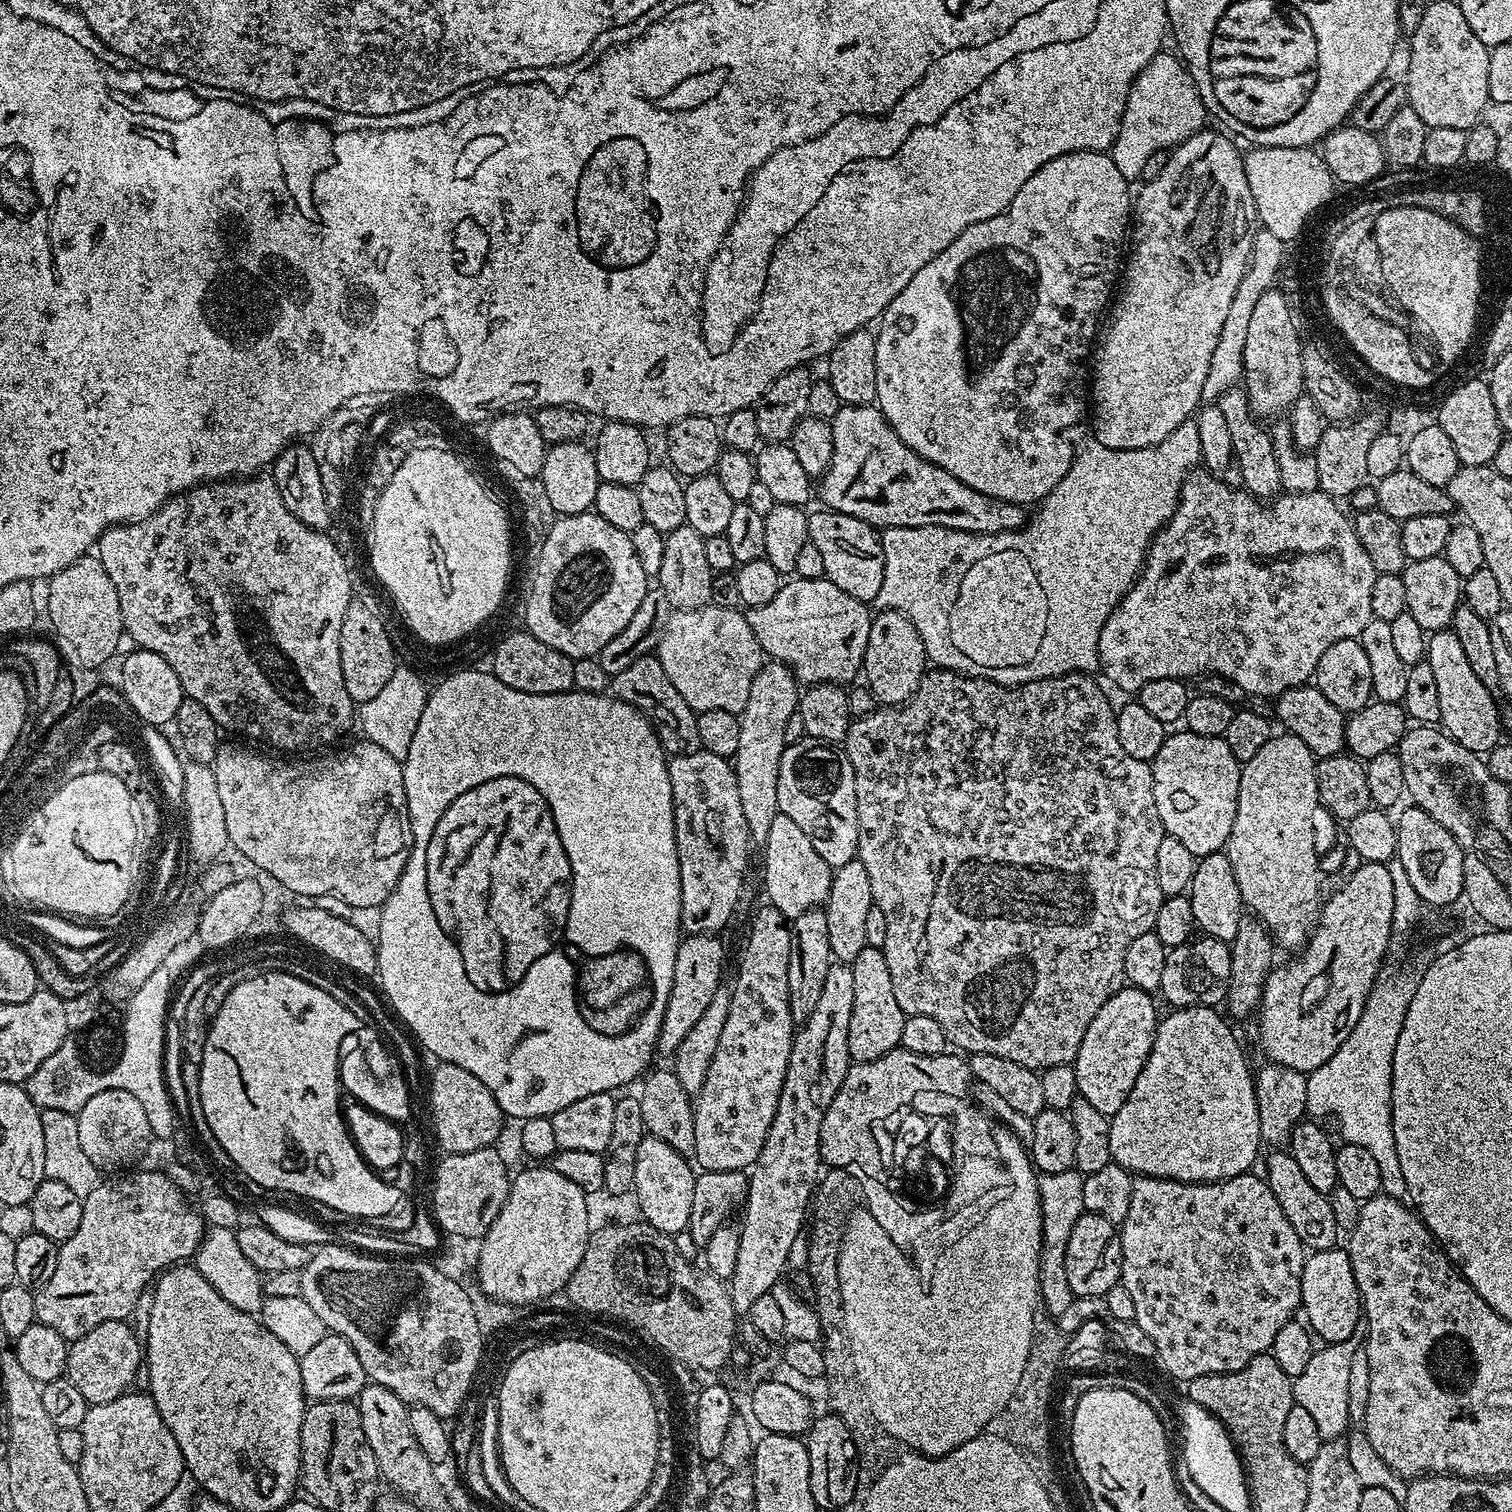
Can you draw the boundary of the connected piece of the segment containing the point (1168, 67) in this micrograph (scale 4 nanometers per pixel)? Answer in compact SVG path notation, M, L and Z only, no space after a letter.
M1167 50L1157 52L1156 57L1140 71L1128 92L1128 101L1122 114L1118 138L1110 149L1114 166L1118 166L1120 173L1130 182L1136 182L1136 179L1139 181L1143 177L1146 161L1149 160L1150 154L1154 154L1154 150L1175 148L1195 132L1201 131L1205 127L1204 120L1206 121L1206 109L1200 101L1196 83L1192 81L1192 76L1185 68L1184 61L1179 55L1172 53L1171 56Z

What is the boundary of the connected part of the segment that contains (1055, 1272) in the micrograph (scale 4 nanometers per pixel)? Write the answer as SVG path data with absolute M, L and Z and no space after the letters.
M1073 1170L1062 1174L1043 1174L1037 1179L1042 1214L1042 1246L1040 1247L1040 1286L1045 1308L1053 1318L1058 1318L1070 1307L1072 1291L1066 1279L1066 1242L1070 1242L1070 1230L1084 1210L1082 1186L1084 1176Z

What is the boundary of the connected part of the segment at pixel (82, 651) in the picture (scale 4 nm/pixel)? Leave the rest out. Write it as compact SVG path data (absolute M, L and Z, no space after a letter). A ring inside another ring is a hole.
M95 555L78 557L70 566L55 572L47 581L48 616L56 632L76 651L81 665L103 669L103 664L120 648L120 636L125 635L122 606L118 606L118 590L110 585L106 566ZM96 576L101 584L96 581Z

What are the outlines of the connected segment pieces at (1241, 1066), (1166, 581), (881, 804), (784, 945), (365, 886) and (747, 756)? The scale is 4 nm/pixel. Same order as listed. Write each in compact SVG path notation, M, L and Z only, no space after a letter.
M1212 1006L1194 1008L1177 1008L1169 1011L1169 1016L1156 1025L1156 1037L1152 1043L1150 1054L1142 1066L1142 1074L1138 1074L1138 1082L1134 1082L1134 1090L1130 1090L1130 1098L1110 1117L1110 1154L1115 1163L1127 1168L1129 1173L1142 1176L1161 1176L1167 1180L1183 1180L1186 1184L1210 1184L1213 1180L1229 1180L1235 1176L1243 1176L1251 1169L1252 1163L1261 1155L1262 1141L1259 1132L1259 1110L1255 1098L1253 1069L1248 1069L1248 1060L1232 1033L1232 1028L1216 1013Z
M1196 470L1184 481L1174 514L1153 538L1140 575L1112 611L1110 618L1106 618L1106 626L1102 626L1102 634L1098 638L1099 671L1104 672L1105 681L1108 679L1110 683L1117 684L1124 692L1139 693L1140 688L1146 686L1146 682L1154 682L1154 678L1179 680L1189 678L1188 676L1200 676L1203 672L1213 672L1214 675L1237 684L1242 691L1249 692L1252 696L1275 698L1286 690L1309 683L1315 677L1322 654L1326 654L1326 650L1330 650L1334 642L1357 639L1362 626L1374 619L1370 610L1370 593L1374 591L1374 582L1378 575L1376 567L1374 562L1370 562L1370 554L1366 554L1353 521L1344 517L1343 510L1336 505L1339 503L1333 497L1317 490L1289 492L1275 497L1271 502L1261 502L1247 491L1239 487L1231 488L1220 480L1219 475Z
M933 667L925 671L918 690L905 704L899 706L880 706L868 716L853 719L848 732L842 741L844 751L854 770L854 790L858 802L858 859L866 866L866 875L870 878L872 903L882 910L886 918L886 942L883 946L886 966L890 969L890 982L894 982L894 998L898 998L898 1006L902 1006L905 1016L926 1014L926 1018L934 1018L938 1026L942 1026L942 1034L946 1034L949 1045L964 1054L981 1052L982 1054L998 1054L998 1058L1010 1058L1010 1062L1018 1062L1018 1066L1026 1066L1033 1070L1043 1070L1050 1066L1072 1064L1078 1054L1078 1046L1082 1046L1082 1038L1086 1038L1086 1030L1090 1022L1094 1022L1094 1014L1102 1010L1102 1006L1111 998L1114 989L1124 980L1126 966L1126 949L1134 938L1153 931L1158 918L1158 906L1162 906L1164 895L1158 886L1158 845L1166 835L1162 826L1162 818L1158 818L1158 802L1154 802L1154 778L1149 761L1130 758L1122 742L1118 742L1117 709L1112 708L1106 693L1100 689L1101 681L1095 675L1086 672L1067 672L1061 676L1042 678L1034 682L1026 682L1015 686L1005 686L994 680L985 680L967 675L963 672L952 672L949 668Z
M763 907L752 916L748 941L740 956L740 973L736 976L736 985L731 985L730 988L730 1008L726 1024L706 1072L705 1084L694 1100L694 1160L706 1172L738 1172L751 1169L755 1164L758 1154L762 1154L766 1134L770 1134L770 1122L774 1122L774 1110L778 1110L778 1098L782 1094L782 1082L786 1078L790 1062L794 1035L788 997L792 929L789 921L777 908Z
M363 738L357 739L357 744L352 744L344 753L336 752L333 756L320 754L317 760L312 758L292 758L289 764L272 764L268 756L260 752L250 752L246 748L238 748L234 744L223 743L216 751L216 758L211 765L214 774L214 782L218 782L218 795L222 801L222 811L226 813L226 830L228 831L229 845L237 848L250 863L256 868L261 868L264 874L276 880L284 890L289 893L297 892L300 896L315 898L320 895L336 896L347 904L349 909L373 908L383 906L390 894L398 886L398 882L404 873L404 867L408 865L408 859L412 853L412 819L408 813L408 799L406 798L406 786L404 785L404 769L401 761L395 760L382 746L374 746L374 742Z
M779 662L765 663L750 686L750 698L739 713L742 735L734 757L738 798L742 798L742 814L746 814L749 839L762 846L770 825L779 813L778 766L786 747L786 722L798 710L801 689L791 668Z

